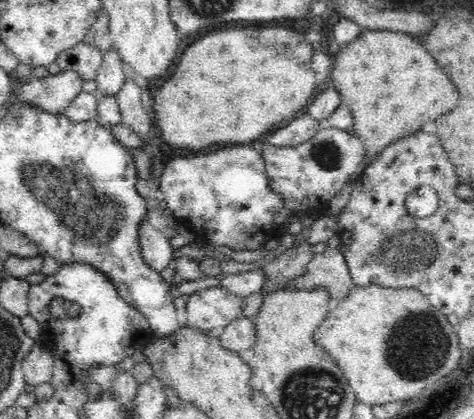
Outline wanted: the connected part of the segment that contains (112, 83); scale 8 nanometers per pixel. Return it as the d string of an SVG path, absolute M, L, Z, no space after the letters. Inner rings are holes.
M114 48L106 50L95 76L95 81L98 83L96 93L117 97L125 84L126 71L125 64L117 50Z

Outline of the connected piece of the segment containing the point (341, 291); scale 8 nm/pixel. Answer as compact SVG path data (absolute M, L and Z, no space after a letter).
M327 247L324 252L316 253L310 259L299 284L308 290L323 288L330 299L340 301L354 287L347 262L339 247Z

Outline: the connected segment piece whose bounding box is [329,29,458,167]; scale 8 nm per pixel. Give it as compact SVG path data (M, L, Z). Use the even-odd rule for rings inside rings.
M366 29L340 48L332 64L329 79L340 94L341 104L354 116L351 131L363 141L366 167L388 144L419 132L426 120L436 120L458 104L458 90L446 72L424 46L400 32ZM412 90L416 90L416 96Z

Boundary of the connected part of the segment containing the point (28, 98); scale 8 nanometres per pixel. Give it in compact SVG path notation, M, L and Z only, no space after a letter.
M74 70L43 78L30 77L18 90L14 104L28 104L52 115L63 114L82 92L84 79Z

